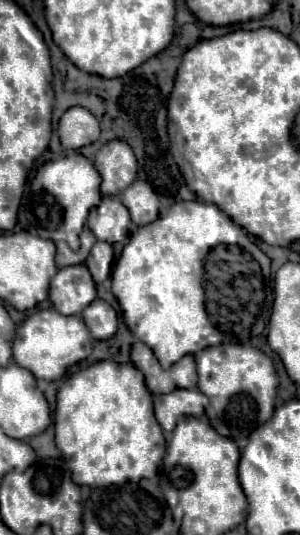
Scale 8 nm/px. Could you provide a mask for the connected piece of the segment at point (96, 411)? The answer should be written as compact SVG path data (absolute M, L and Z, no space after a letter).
M94 363L70 375L58 389L56 399L56 445L72 469L74 483L108 487L156 477L166 451L166 439L154 419L152 395L146 389L144 375L132 363Z

